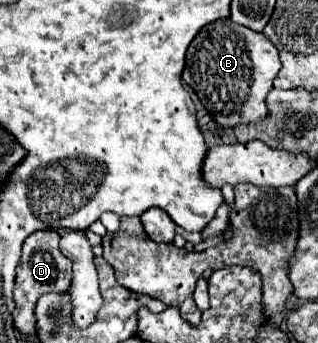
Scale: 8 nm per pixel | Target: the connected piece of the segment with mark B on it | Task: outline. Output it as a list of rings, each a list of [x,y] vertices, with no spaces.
[[[218,19],[204,25],[192,39],[182,79],[196,91],[206,111],[222,127],[234,127],[238,121],[248,123],[266,117],[266,95],[280,67],[278,51],[266,35],[232,23],[232,19]]]

